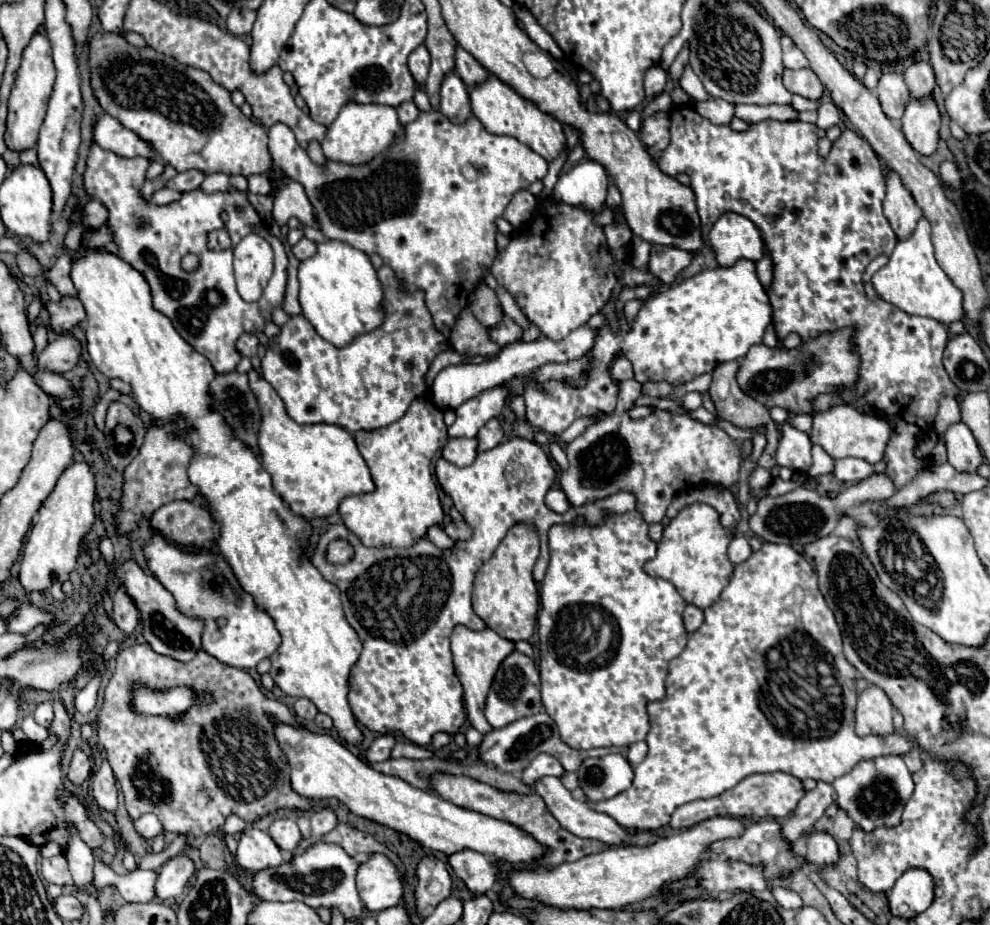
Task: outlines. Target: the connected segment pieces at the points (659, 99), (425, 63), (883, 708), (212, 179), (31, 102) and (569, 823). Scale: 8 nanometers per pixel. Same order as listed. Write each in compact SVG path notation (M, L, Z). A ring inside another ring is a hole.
M664 91L664 93L656 95L656 97L654 97L654 101L652 101L650 105L646 105L646 107L644 107L642 115L650 115L652 111L670 111L670 107L672 107L672 103L670 103L670 95Z
M424 45L414 49L408 57L408 69L418 85L424 85L428 79L428 69L430 69L430 55Z
M870 685L858 695L858 705L856 705L856 733L858 735L878 735L886 737L892 735L894 723L892 723L892 701L888 695L876 687Z
M220 173L208 175L198 189L202 189L204 193L220 193L220 191L222 193L234 193L236 191L232 187L232 183L230 183L230 177L228 175L220 175Z
M36 33L22 55L22 65L12 89L12 95L8 99L8 121L6 121L6 145L12 151L26 151L32 149L38 143L38 131L46 115L46 105L54 87L54 63L52 63L52 51L48 37L44 33Z
M544 777L540 779L540 783L534 785L534 791L544 799L548 811L556 817L556 821L570 833L578 835L578 837L584 837L584 839L600 839L604 841L606 845L620 845L624 841L630 841L634 845L648 845L648 843L654 843L658 837L652 835L652 833L628 833L626 829L622 829L612 817L596 811L586 799L580 799L576 797L574 793L570 793L558 777Z

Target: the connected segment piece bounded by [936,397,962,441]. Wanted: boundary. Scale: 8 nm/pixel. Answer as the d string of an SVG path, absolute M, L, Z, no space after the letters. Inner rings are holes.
M944 397L940 401L940 409L938 409L938 415L936 415L936 429L940 433L940 441L944 441L944 433L950 425L954 423L960 423L960 405L956 399L952 397Z

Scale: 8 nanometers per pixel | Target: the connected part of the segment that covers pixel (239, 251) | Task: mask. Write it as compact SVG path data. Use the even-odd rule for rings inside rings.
M256 233L246 235L234 247L234 273L236 287L244 301L260 295L272 277L272 247Z

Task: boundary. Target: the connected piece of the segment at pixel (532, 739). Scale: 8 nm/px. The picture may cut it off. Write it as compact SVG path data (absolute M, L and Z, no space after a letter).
M540 711L536 715L518 719L516 723L510 723L508 727L492 729L490 733L486 733L482 743L480 743L480 747L478 747L478 759L482 763L496 765L504 773L516 773L516 771L522 771L524 767L528 767L528 763L532 763L532 759L536 755L548 753L548 755L556 757L566 771L578 771L580 763L586 757L602 757L602 755L608 755L608 753L622 753L622 755L626 755L626 749L628 747L602 747L602 749L590 749L590 751L584 751L584 753L578 751L578 749L572 749L560 739L560 735L556 731L556 723L552 721L552 717L546 711Z

